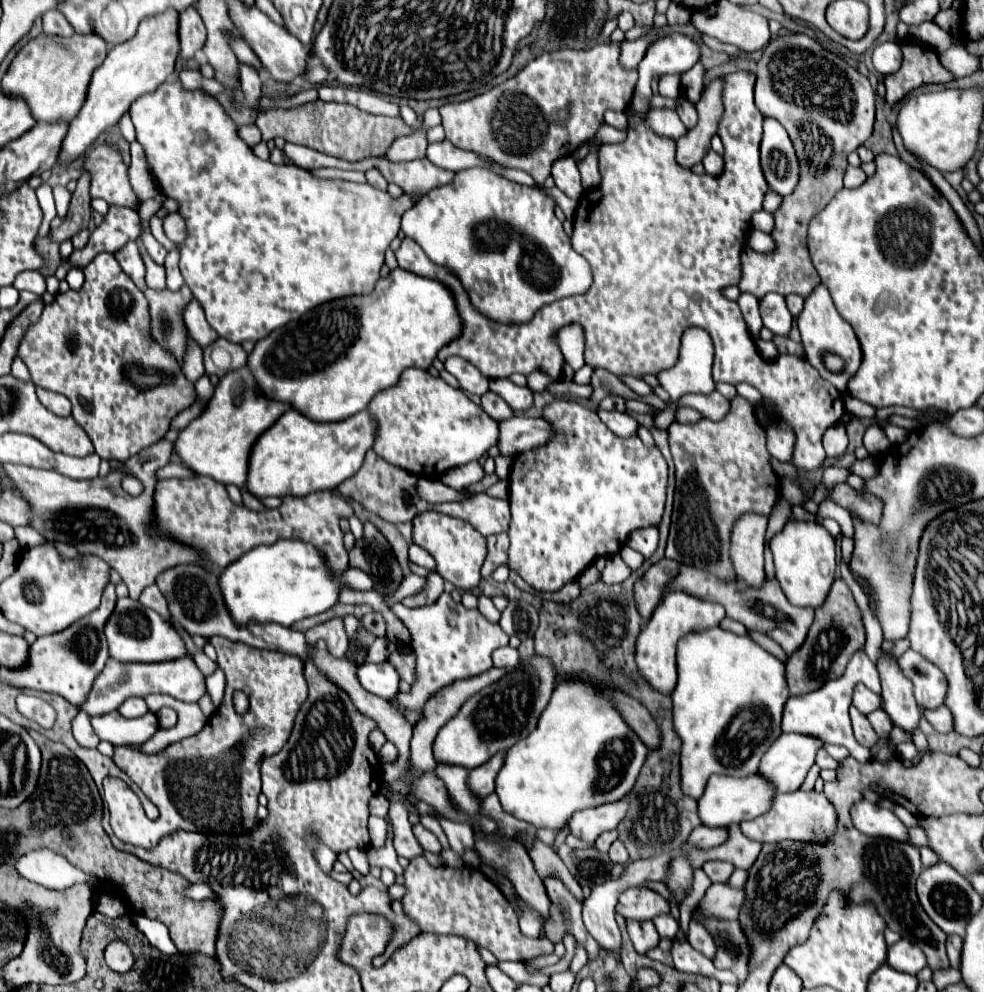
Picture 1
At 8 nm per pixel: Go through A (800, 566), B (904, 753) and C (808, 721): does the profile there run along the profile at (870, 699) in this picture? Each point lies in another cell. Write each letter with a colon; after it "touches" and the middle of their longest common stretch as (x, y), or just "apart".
A: apart
B: apart
C: touches (864, 686)

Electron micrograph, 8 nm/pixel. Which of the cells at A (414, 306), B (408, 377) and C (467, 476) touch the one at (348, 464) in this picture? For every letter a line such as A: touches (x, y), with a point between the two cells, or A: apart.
A: touches (326, 422)
B: touches (376, 426)
C: apart

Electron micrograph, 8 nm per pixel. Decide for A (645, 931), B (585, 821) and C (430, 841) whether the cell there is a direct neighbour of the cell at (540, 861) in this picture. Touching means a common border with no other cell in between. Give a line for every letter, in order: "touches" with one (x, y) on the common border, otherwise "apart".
A: apart
B: apart
C: apart

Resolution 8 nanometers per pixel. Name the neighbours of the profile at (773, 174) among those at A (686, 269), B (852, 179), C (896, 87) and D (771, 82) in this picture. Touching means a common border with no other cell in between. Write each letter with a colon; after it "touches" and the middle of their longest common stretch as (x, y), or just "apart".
A: touches (760, 157)
B: apart
C: apart
D: touches (794, 150)

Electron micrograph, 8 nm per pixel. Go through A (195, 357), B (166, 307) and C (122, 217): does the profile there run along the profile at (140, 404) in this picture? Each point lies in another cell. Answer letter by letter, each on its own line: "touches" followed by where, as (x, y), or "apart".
A: touches (184, 376)
B: touches (152, 337)
C: touches (98, 254)

